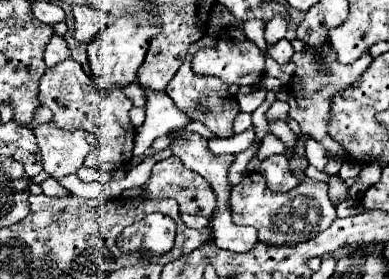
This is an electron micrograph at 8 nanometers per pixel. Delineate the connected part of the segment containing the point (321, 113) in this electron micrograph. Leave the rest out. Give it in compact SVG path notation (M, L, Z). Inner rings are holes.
M324 43L322 47L318 47L318 51L304 49L302 53L294 53L292 61L296 65L296 71L294 71L294 79L288 83L290 117L294 121L298 121L298 125L300 125L302 131L310 133L318 143L322 143L324 149L330 153L332 159L336 159L336 161L346 159L342 147L326 133L328 119L330 119L330 103L332 103L332 97L336 93L344 91L354 79L358 79L362 75L362 71L366 71L366 67L372 61L370 59L370 53L362 55L358 61L354 61L350 65L342 65L342 63L338 63L338 59L336 59L334 49L330 47L330 43ZM318 63L322 63L326 67L326 71L318 71Z

